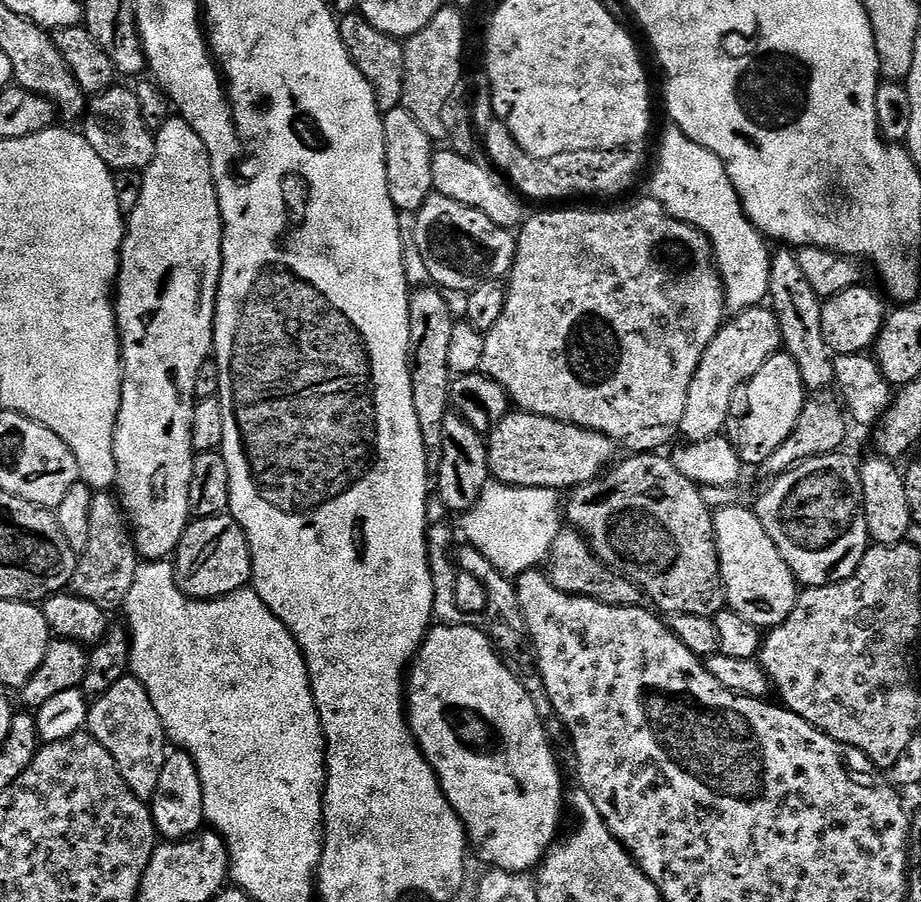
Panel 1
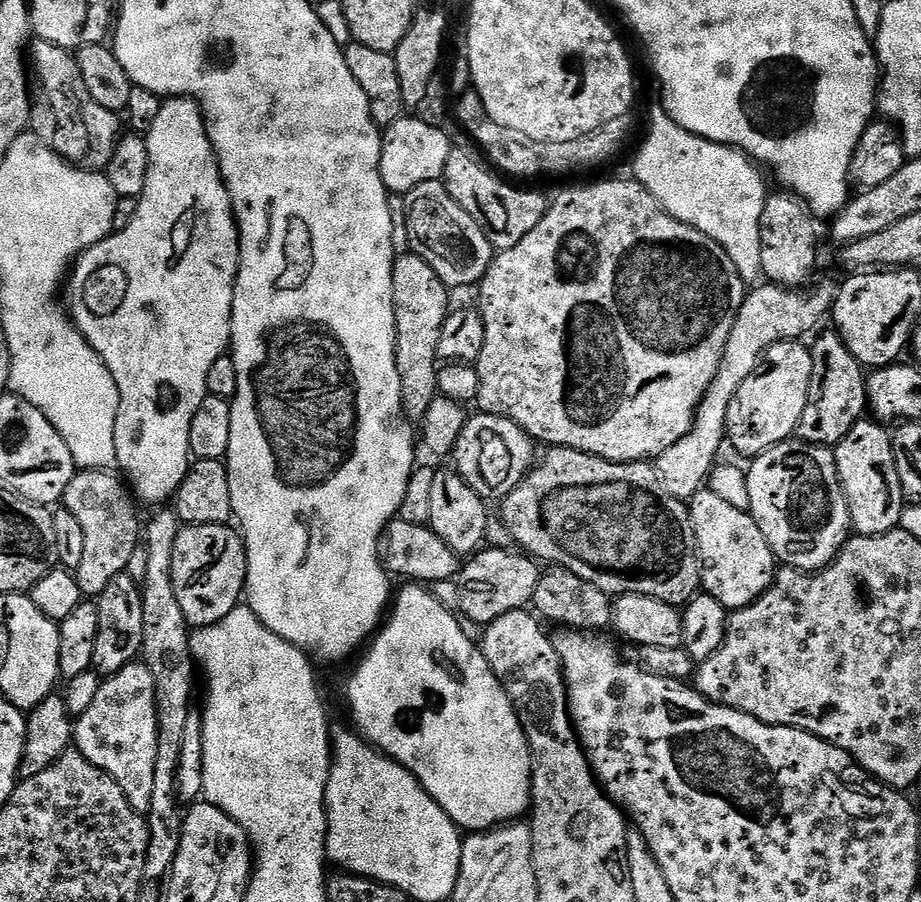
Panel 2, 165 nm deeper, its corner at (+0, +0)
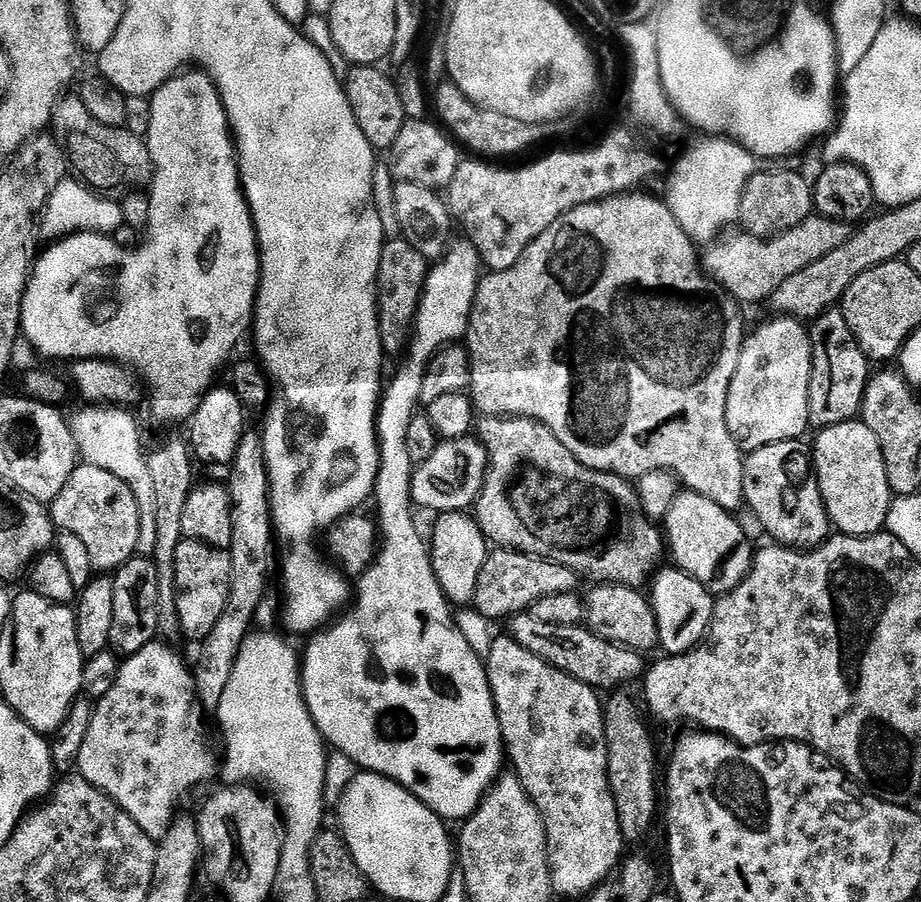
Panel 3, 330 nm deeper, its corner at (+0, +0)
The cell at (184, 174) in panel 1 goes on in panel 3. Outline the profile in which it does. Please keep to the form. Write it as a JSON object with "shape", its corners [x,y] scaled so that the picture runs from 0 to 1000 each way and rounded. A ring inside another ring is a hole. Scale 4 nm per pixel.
{"shape":[[[200,78],[200,79],[197,79],[197,80],[195,80],[195,81],[194,81],[194,82],[192,82],[192,83],[190,83],[190,84],[188,84],[188,85],[187,85],[187,88],[185,88],[185,89],[182,89],[182,90],[181,90],[181,91],[179,91],[179,92],[178,92],[178,93],[177,93],[177,95],[175,95],[175,96],[174,96],[174,98],[172,98],[172,99],[169,99],[169,101],[168,101],[168,102],[166,102],[166,103],[165,103],[165,105],[164,105],[164,108],[163,108],[163,110],[164,110],[164,112],[165,112],[165,116],[164,116],[164,118],[163,118],[163,144],[162,144],[162,145],[161,145],[161,149],[160,149],[160,152],[159,152],[159,159],[160,159],[160,162],[161,162],[161,165],[162,165],[162,166],[163,166],[163,175],[164,175],[164,176],[165,176],[165,203],[164,203],[164,205],[163,205],[163,216],[162,216],[162,217],[161,217],[161,227],[162,227],[162,228],[163,228],[163,246],[162,246],[162,247],[161,247],[161,256],[160,256],[160,258],[159,258],[159,261],[157,261],[157,262],[156,262],[156,263],[155,263],[155,266],[154,266],[154,269],[153,269],[153,271],[152,271],[152,272],[151,272],[151,273],[149,273],[149,274],[135,274],[135,273],[132,273],[132,272],[126,272],[126,271],[125,271],[125,269],[124,269],[124,267],[123,267],[123,266],[122,266],[122,264],[121,264],[121,261],[117,261],[117,259],[110,259],[110,258],[107,258],[107,257],[85,257],[85,258],[81,258],[81,259],[79,259],[79,261],[76,261],[76,262],[71,262],[71,263],[68,263],[68,264],[65,264],[65,265],[62,265],[62,266],[61,266],[61,267],[60,267],[60,268],[56,268],[56,269],[53,269],[53,271],[56,271],[56,272],[54,272],[54,273],[53,273],[53,275],[52,275],[52,276],[50,276],[50,277],[49,277],[49,279],[48,279],[48,280],[46,280],[46,282],[45,282],[45,284],[43,284],[43,280],[42,280],[42,283],[40,283],[40,284],[39,284],[39,285],[38,285],[38,288],[37,288],[37,292],[36,292],[36,294],[35,294],[35,296],[34,296],[34,298],[33,298],[33,300],[31,300],[31,304],[30,304],[30,316],[29,316],[29,317],[28,317],[28,322],[27,322],[27,323],[26,323],[26,329],[25,329],[25,330],[24,330],[24,339],[23,339],[23,340],[22,340],[22,366],[23,366],[23,369],[24,369],[24,373],[25,373],[25,376],[26,376],[26,377],[27,377],[27,378],[28,378],[28,377],[29,377],[29,376],[30,376],[30,377],[31,377],[31,379],[33,379],[33,380],[35,380],[35,381],[36,381],[36,384],[37,384],[37,385],[39,385],[39,386],[40,386],[40,388],[41,388],[41,389],[43,389],[43,390],[45,390],[45,392],[46,392],[46,394],[48,394],[48,395],[58,395],[58,397],[59,397],[59,398],[61,398],[61,399],[74,399],[74,400],[73,400],[73,401],[81,401],[81,400],[84,400],[84,399],[124,399],[124,400],[126,400],[126,402],[128,402],[128,404],[132,404],[132,405],[136,405],[136,406],[138,406],[138,407],[139,407],[139,408],[140,408],[140,409],[143,409],[143,410],[147,410],[147,411],[148,411],[148,412],[149,412],[149,414],[151,414],[151,416],[152,416],[152,417],[153,417],[153,418],[154,418],[154,421],[155,421],[155,417],[154,417],[154,416],[156,416],[156,421],[157,421],[157,422],[156,422],[156,421],[155,421],[155,425],[156,425],[156,426],[157,426],[157,427],[159,427],[159,430],[160,430],[160,426],[159,426],[159,425],[161,425],[161,430],[162,430],[162,432],[163,432],[163,433],[165,433],[165,457],[166,457],[166,459],[167,459],[167,460],[169,460],[169,461],[170,461],[170,463],[172,463],[172,465],[174,465],[174,466],[200,466],[200,467],[203,467],[203,466],[204,466],[204,465],[205,465],[205,463],[207,463],[207,461],[208,461],[208,460],[211,460],[211,458],[213,458],[213,451],[214,451],[214,450],[215,450],[215,449],[216,449],[216,448],[217,448],[217,445],[218,445],[218,443],[220,443],[220,442],[221,442],[221,438],[223,438],[223,437],[224,437],[224,436],[226,436],[226,435],[227,435],[227,433],[228,433],[228,431],[229,431],[229,430],[230,430],[230,429],[231,429],[231,426],[232,426],[232,422],[230,422],[230,420],[232,420],[232,419],[233,419],[233,417],[235,417],[235,411],[237,411],[237,410],[238,410],[238,408],[239,408],[239,407],[241,407],[241,406],[242,406],[242,404],[243,404],[243,402],[245,402],[245,404],[244,404],[244,405],[246,405],[246,404],[248,404],[248,402],[249,402],[249,399],[248,399],[248,394],[250,394],[250,392],[251,392],[251,390],[252,390],[252,389],[254,389],[254,388],[255,388],[255,386],[256,386],[256,380],[258,380],[258,379],[260,379],[260,377],[261,377],[261,376],[263,376],[263,375],[264,375],[264,373],[265,373],[265,371],[267,371],[267,370],[268,370],[268,368],[269,368],[269,371],[270,371],[270,368],[271,368],[271,365],[273,365],[273,364],[274,364],[274,363],[275,363],[275,359],[276,359],[276,351],[277,351],[277,348],[278,348],[278,327],[279,327],[279,326],[280,326],[280,322],[281,322],[281,320],[282,320],[282,272],[281,272],[281,271],[279,271],[279,269],[278,269],[278,247],[277,247],[277,246],[275,246],[275,245],[274,245],[274,235],[273,235],[273,233],[270,233],[270,232],[269,232],[269,222],[268,222],[268,220],[267,220],[267,218],[266,218],[266,217],[265,217],[265,211],[264,211],[264,207],[263,207],[263,205],[262,205],[262,202],[261,202],[261,183],[260,183],[260,181],[258,181],[258,174],[257,174],[257,172],[256,172],[256,162],[255,162],[255,159],[254,159],[254,152],[253,152],[253,149],[252,149],[252,143],[251,143],[251,141],[250,141],[250,139],[249,139],[249,135],[248,135],[248,127],[246,127],[246,126],[245,126],[245,122],[244,122],[244,121],[243,121],[243,114],[242,114],[242,113],[241,113],[241,109],[240,109],[240,108],[239,108],[239,102],[238,102],[238,101],[237,101],[237,99],[235,99],[235,93],[233,93],[233,92],[232,92],[232,91],[231,91],[231,89],[230,89],[230,88],[228,88],[228,86],[227,86],[227,84],[226,84],[226,81],[225,81],[225,80],[223,80],[223,79],[220,79],[220,78]]]}

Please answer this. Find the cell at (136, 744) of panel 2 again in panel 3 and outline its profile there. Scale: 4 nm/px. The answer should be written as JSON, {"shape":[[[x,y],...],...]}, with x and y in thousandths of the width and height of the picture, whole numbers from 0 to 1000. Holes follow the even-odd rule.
{"shape":[[[174,713],[154,716],[154,721],[131,735],[124,761],[119,761],[110,776],[103,777],[98,809],[93,809],[93,818],[89,822],[89,831],[81,849],[88,863],[117,881],[167,933],[175,931],[191,910],[200,881],[207,874],[215,873],[220,865],[228,864],[230,855],[237,851],[236,835],[233,838],[226,830],[226,820],[208,790],[215,785],[208,742],[201,728],[199,732],[189,720]]]}

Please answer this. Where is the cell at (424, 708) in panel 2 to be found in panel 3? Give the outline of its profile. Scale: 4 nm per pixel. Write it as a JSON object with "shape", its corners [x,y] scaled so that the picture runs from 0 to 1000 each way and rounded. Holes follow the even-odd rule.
{"shape":[[[507,268],[492,275],[490,272],[480,286],[466,296],[460,324],[452,340],[450,363],[441,381],[440,399],[427,415],[426,422],[422,426],[420,422],[408,459],[408,493],[413,504],[406,542],[408,568],[413,571],[410,611],[389,640],[388,647],[391,649],[388,652],[385,649],[384,664],[377,677],[336,708],[340,710],[330,727],[328,723],[326,746],[330,777],[353,822],[364,833],[378,837],[388,853],[408,856],[432,867],[450,879],[468,900],[476,901],[486,911],[503,911],[512,904],[526,879],[544,859],[543,850],[549,847],[549,835],[527,733],[516,725],[495,696],[492,675],[476,650],[476,641],[471,641],[466,604],[461,595],[460,599],[456,595],[452,576],[447,573],[450,516],[445,503],[441,503],[441,477],[457,451],[458,419],[465,402],[478,387],[507,374],[512,331],[517,329],[519,314],[517,300],[522,297],[517,274]]]}

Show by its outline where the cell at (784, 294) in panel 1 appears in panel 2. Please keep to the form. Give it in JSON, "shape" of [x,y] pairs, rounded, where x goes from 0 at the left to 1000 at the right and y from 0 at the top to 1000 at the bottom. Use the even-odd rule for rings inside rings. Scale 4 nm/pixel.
{"shape":[[[843,211],[830,223],[827,242],[825,243],[825,263],[827,264],[827,306],[831,312],[846,315],[848,319],[861,322],[872,320],[883,314],[882,305],[886,302],[886,248],[877,227],[859,212]]]}

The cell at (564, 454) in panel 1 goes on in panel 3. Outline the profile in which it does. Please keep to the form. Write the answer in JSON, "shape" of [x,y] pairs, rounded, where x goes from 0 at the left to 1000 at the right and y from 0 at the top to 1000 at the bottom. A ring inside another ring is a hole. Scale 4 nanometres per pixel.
{"shape":[[[511,482],[474,491],[463,512],[451,516],[447,524],[447,557],[468,570],[503,568],[516,560],[528,527],[528,499]]]}

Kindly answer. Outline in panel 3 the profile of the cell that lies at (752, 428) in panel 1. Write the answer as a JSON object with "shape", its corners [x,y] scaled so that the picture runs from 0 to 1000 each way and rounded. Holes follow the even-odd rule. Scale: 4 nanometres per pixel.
{"shape":[[[855,353],[856,355],[834,355],[826,364],[821,364],[811,369],[808,375],[808,382],[803,389],[801,397],[801,410],[797,410],[797,419],[793,424],[793,432],[790,433],[790,445],[788,446],[788,468],[793,481],[797,486],[797,490],[809,502],[823,499],[827,494],[836,494],[845,490],[853,490],[855,488],[870,487],[874,481],[873,478],[878,478],[877,469],[877,447],[879,446],[879,419],[882,418],[882,374],[878,365],[874,363],[870,356],[863,353]]]}

